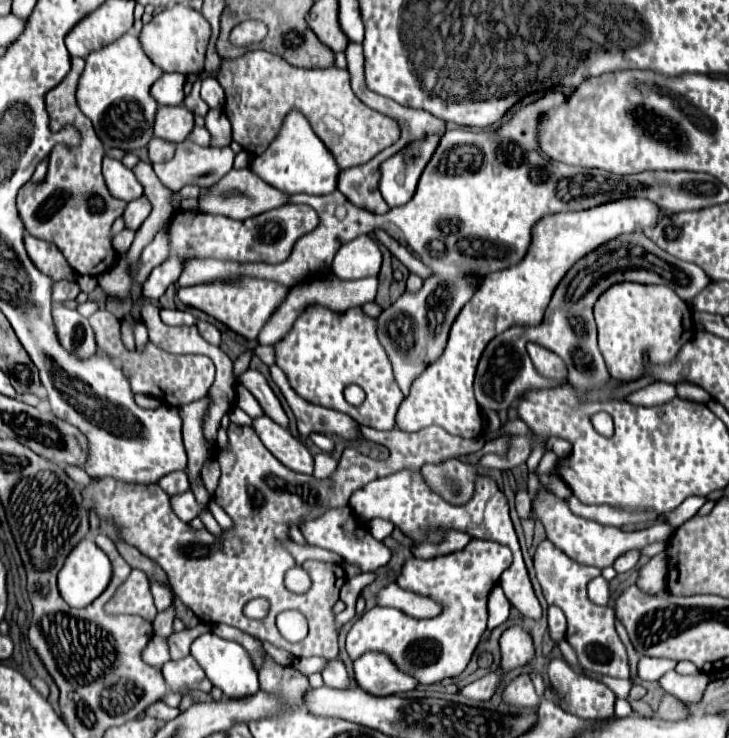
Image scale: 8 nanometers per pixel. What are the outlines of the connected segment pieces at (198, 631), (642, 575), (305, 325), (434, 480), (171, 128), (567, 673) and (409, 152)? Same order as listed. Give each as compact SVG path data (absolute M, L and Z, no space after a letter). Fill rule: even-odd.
M201 622L201 624L195 626L195 628L187 628L187 630L183 630L183 632L171 634L171 636L167 638L171 660L179 660L179 658L189 656L189 646L191 646L191 642L193 642L197 636L205 634L207 630L209 630L209 626Z
M661 552L659 556L653 556L639 570L637 588L645 594L657 594L665 590L665 578L667 578L667 558L665 558L665 552Z
M307 306L287 336L273 348L275 364L285 372L291 388L307 402L345 412L361 426L373 430L395 428L395 412L403 394L395 384L391 362L377 340L377 320L369 318L361 308L351 308L339 314L325 306ZM303 344L307 350L303 350ZM349 384L357 384L365 390L367 398L361 406L351 406L343 400L343 390Z
M423 466L423 478L449 504L465 504L475 490L477 466Z
M159 106L153 132L157 138L179 144L189 136L193 126L193 112L189 112L185 106Z
M565 660L549 662L549 680L559 696L559 706L583 720L603 720L613 716L617 696L603 682L577 674Z
M435 132L427 134L423 140L409 142L403 150L393 154L379 166L379 190L389 206L401 206L413 198L419 176L431 160L435 148L439 146L441 136L441 132Z

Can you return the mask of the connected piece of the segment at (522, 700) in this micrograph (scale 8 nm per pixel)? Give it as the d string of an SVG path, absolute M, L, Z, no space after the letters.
M519 676L515 678L503 692L503 700L507 704L515 704L515 706L521 706L525 710L533 710L539 706L541 698L537 696L535 688L533 688L533 682L529 676Z

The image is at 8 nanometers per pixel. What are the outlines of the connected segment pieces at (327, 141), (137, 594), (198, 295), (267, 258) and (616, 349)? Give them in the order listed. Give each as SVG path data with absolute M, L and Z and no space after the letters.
M251 50L235 60L223 58L217 72L201 72L201 78L207 76L215 78L221 88L225 88L223 112L233 126L233 140L251 156L265 152L291 108L297 108L309 120L313 132L329 148L341 170L369 162L399 138L399 126L389 116L367 108L353 94L349 72L335 66L323 70L301 70L279 60L279 56L271 52Z
M131 570L127 580L115 590L111 600L105 604L105 612L107 614L137 614L153 622L157 610L153 608L153 596L151 596L149 580L145 580L145 574L139 574L139 570Z
M241 278L241 280L229 280L229 282L213 282L213 284L179 288L177 296L185 306L197 308L197 310L213 316L215 320L223 322L229 330L237 332L239 336L243 336L247 340L255 340L259 330L265 326L265 322L273 314L273 310L283 302L287 292L289 290L285 286L275 284L275 282Z
M285 204L241 222L227 216L205 214L199 210L177 210L171 216L171 226L169 226L171 252L163 264L153 268L153 272L149 274L149 280L145 280L143 296L147 300L159 300L165 294L167 286L179 280L183 266L195 258L215 258L215 260L241 262L241 264L243 262L267 262L267 264L285 262L287 256L291 254L291 246L301 238L301 234L309 234L311 230L317 228L319 224L317 218L319 218L317 212L311 206L303 206L303 204Z
M613 284L599 296L593 314L599 330L599 348L607 362L607 370L611 378L621 382L637 380L641 376L643 354L647 354L653 364L671 362L679 348L696 332L689 306L671 288L659 284Z

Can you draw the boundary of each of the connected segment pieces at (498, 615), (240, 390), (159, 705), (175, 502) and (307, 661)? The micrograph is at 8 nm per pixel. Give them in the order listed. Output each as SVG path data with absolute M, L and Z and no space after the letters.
M495 586L489 594L489 628L497 628L499 624L503 624L509 618L509 610L511 604L505 600L505 594L499 586Z
M241 384L237 386L237 406L239 406L243 412L247 412L251 418L263 414L259 402L257 402L257 400L253 398L253 394L251 394L245 386L241 386Z
M155 702L155 704L151 704L151 708L147 708L145 714L147 714L147 716L153 716L153 718L157 718L157 720L169 722L169 720L173 720L173 718L179 714L179 710L177 710L177 708L169 708L169 706L165 706L163 702Z
M191 490L173 496L173 498L171 498L171 506L173 506L175 514L177 514L185 524L189 524L193 518L197 518L197 516L203 512L203 506L195 500L195 496L193 496Z
M299 658L295 662L295 666L303 672L303 674L313 674L313 672L319 672L323 666L325 666L325 658Z

